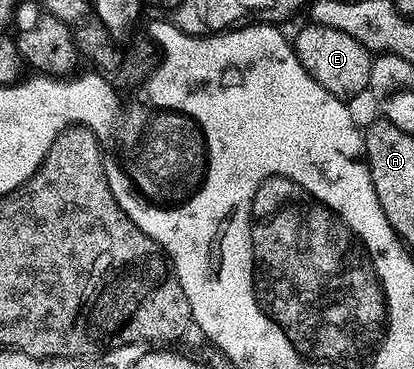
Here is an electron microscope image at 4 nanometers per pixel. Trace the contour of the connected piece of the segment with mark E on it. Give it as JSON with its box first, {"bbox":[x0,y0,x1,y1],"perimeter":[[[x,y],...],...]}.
{"bbox":[294,22,373,101],"perimeter":[[[309,22],[307,26],[297,33],[296,39],[294,35],[296,56],[298,61],[302,61],[302,69],[306,69],[306,73],[310,73],[310,77],[314,77],[314,81],[318,81],[318,85],[322,85],[322,89],[326,89],[332,95],[337,95],[339,99],[352,101],[355,95],[365,94],[370,81],[373,52],[367,51],[358,41],[354,41],[354,37],[342,33],[342,29],[330,29],[326,25],[318,25],[314,22]]]}

